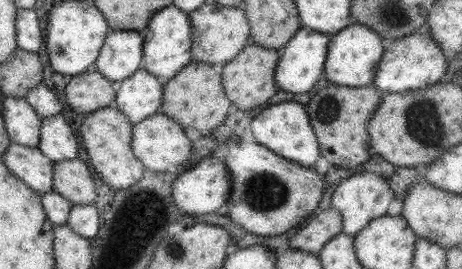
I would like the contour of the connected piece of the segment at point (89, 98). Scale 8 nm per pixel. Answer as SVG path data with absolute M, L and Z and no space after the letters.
M95 69L71 76L64 93L72 111L80 116L114 104L112 82Z

